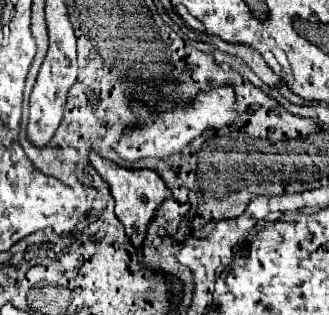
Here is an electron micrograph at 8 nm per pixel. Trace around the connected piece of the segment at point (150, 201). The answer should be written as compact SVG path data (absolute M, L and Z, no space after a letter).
M91 155L89 159L91 159L91 165L101 173L101 177L111 185L111 193L115 197L115 215L125 225L125 231L131 237L133 245L139 247L143 237L145 237L147 223L153 219L157 207L166 199L171 198L171 191L165 187L163 179L155 171L147 171L147 169L129 171L129 169L123 169L123 167L115 165L113 161L101 159L99 155Z

